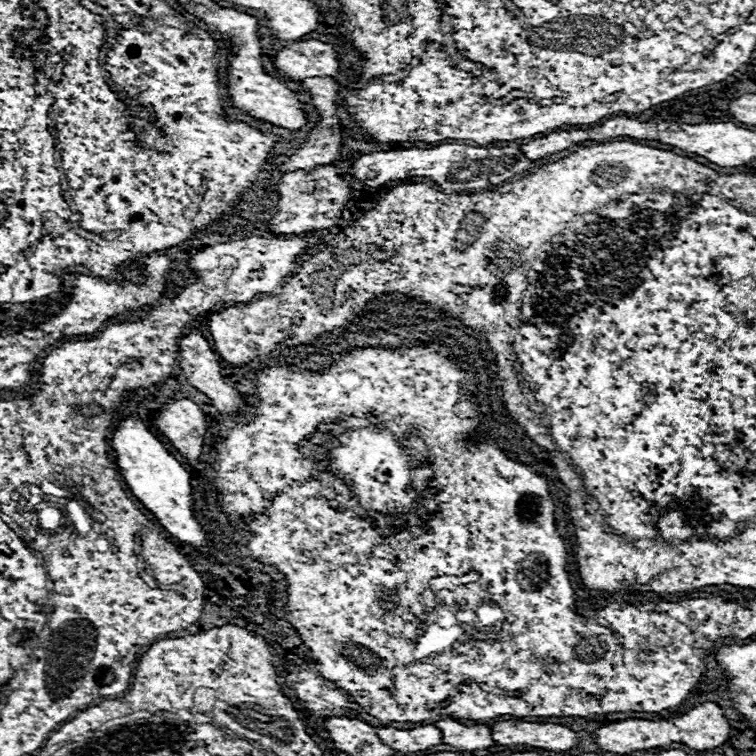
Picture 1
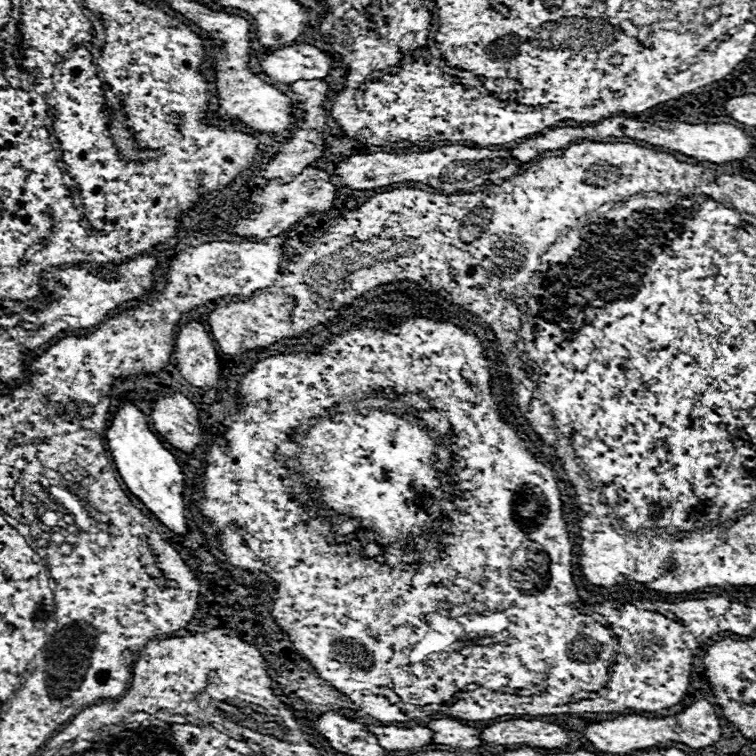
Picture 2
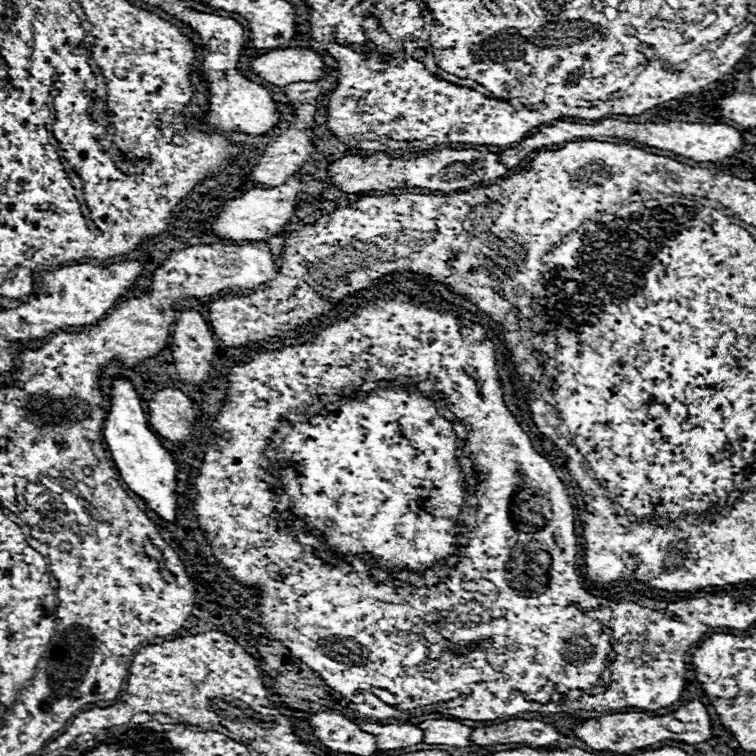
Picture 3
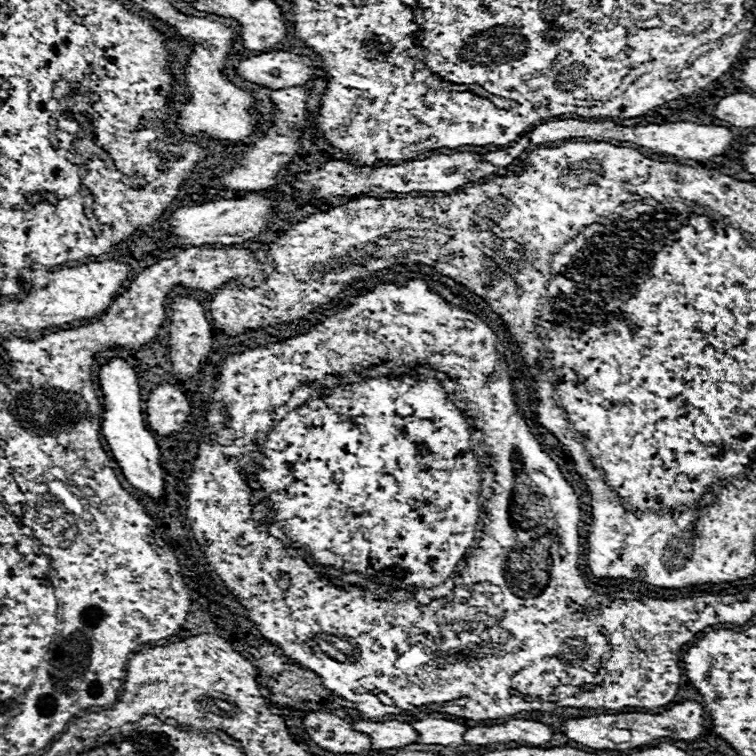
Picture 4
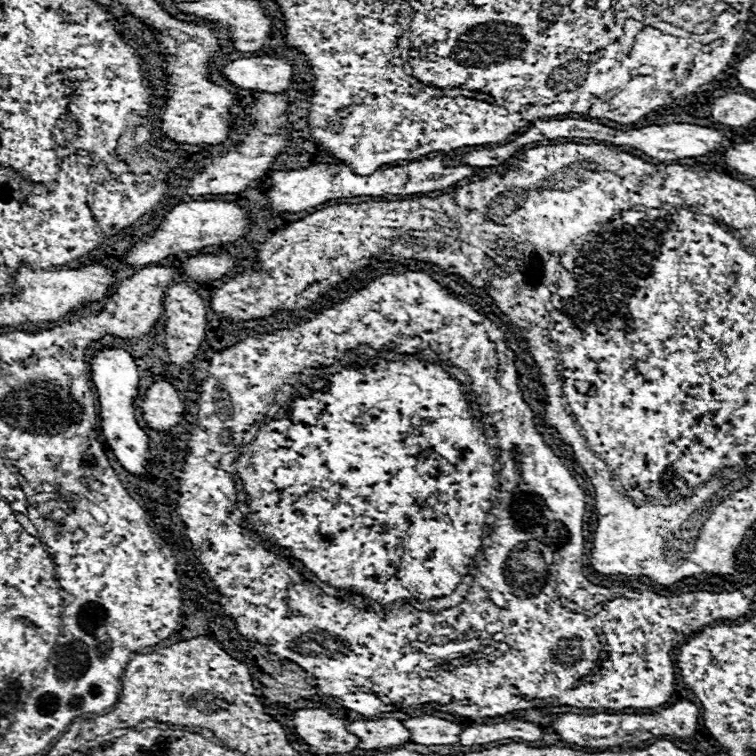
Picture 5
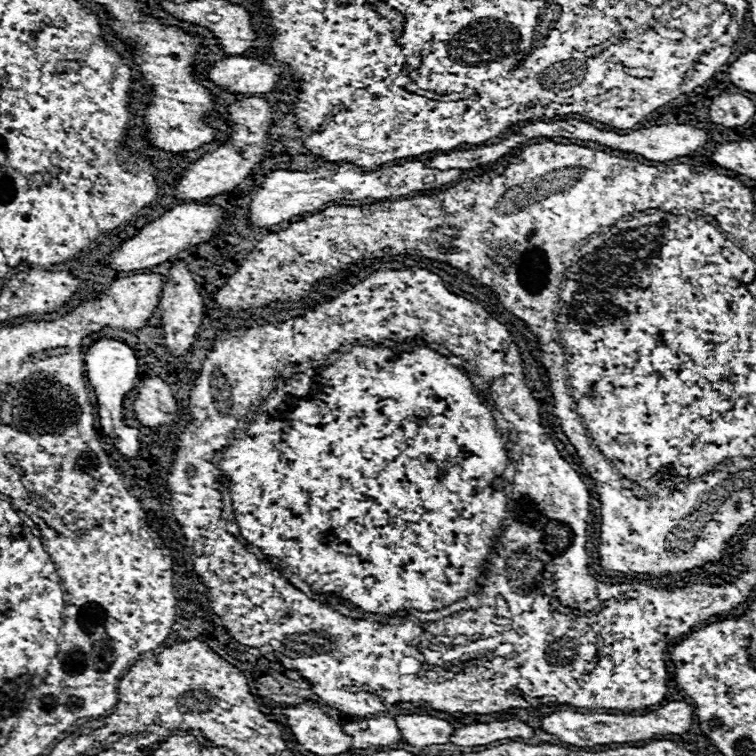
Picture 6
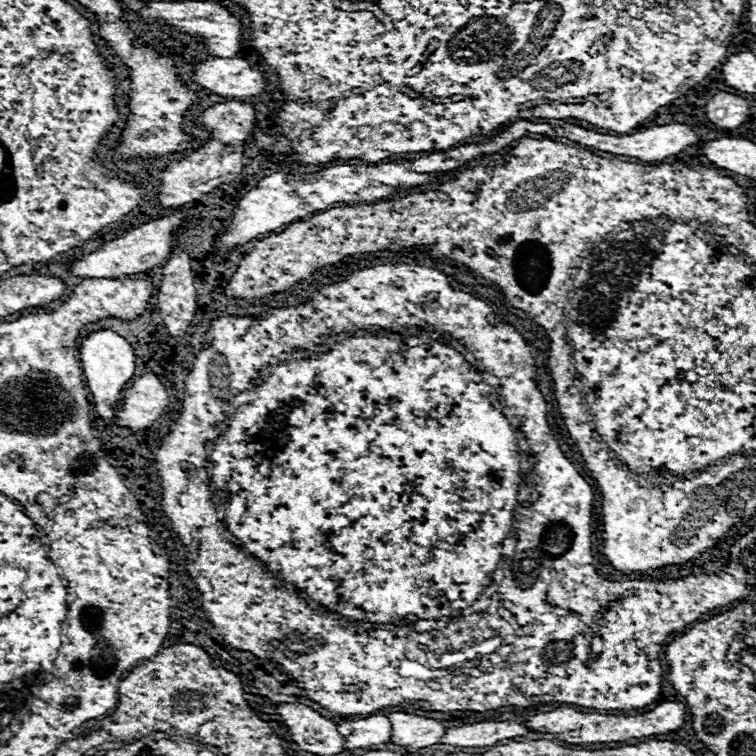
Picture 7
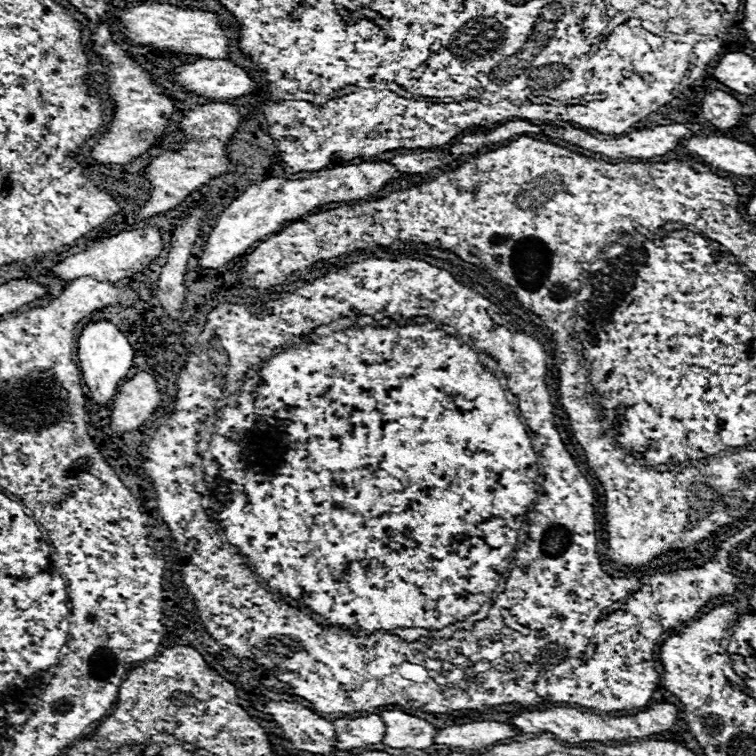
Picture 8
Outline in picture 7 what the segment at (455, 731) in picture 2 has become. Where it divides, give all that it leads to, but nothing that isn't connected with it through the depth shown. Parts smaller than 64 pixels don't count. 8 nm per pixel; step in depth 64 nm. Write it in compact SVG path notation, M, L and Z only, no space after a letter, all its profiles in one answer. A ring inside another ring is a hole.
M392 712L388 716L392 722L392 742L398 746L410 746L418 750L432 744L440 744L442 736L446 734L442 722L434 718L422 718L404 712Z

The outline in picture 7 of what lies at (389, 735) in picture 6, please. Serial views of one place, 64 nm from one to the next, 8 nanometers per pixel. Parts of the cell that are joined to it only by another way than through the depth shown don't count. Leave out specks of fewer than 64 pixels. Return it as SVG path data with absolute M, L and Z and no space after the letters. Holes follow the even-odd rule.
M372 714L362 720L342 720L338 732L346 736L346 750L368 748L372 744L390 744L392 724L386 716Z

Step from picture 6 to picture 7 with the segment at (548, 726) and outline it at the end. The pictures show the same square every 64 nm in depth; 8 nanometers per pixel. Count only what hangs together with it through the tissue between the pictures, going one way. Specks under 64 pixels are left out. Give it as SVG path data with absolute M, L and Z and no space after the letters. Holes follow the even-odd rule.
M662 702L654 710L638 716L610 716L610 714L582 714L574 708L562 706L552 712L540 712L536 716L526 718L526 726L530 730L558 734L562 742L568 744L598 744L598 742L626 742L632 738L648 738L652 734L676 732L686 722L686 706L680 702Z

